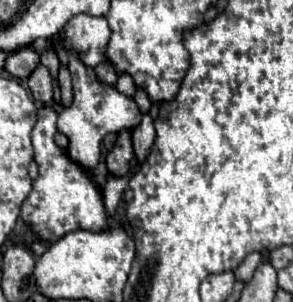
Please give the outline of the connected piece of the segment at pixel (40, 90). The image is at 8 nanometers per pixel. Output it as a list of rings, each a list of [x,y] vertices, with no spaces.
[[[37,65],[35,71],[29,75],[27,79],[27,85],[35,97],[35,101],[43,103],[43,105],[49,105],[53,101],[53,89],[51,89],[51,73],[45,65]]]

